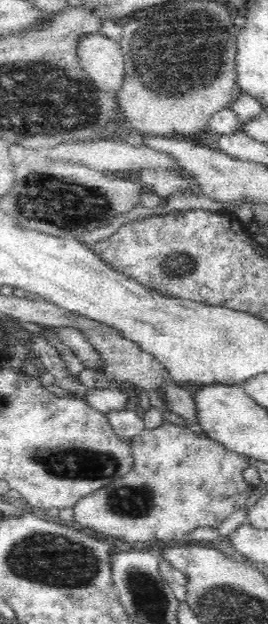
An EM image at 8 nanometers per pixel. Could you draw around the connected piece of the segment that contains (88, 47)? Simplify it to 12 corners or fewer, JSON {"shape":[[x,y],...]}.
{"shape":[[96,32],[76,47],[93,85],[117,96],[125,84],[120,43]]}

